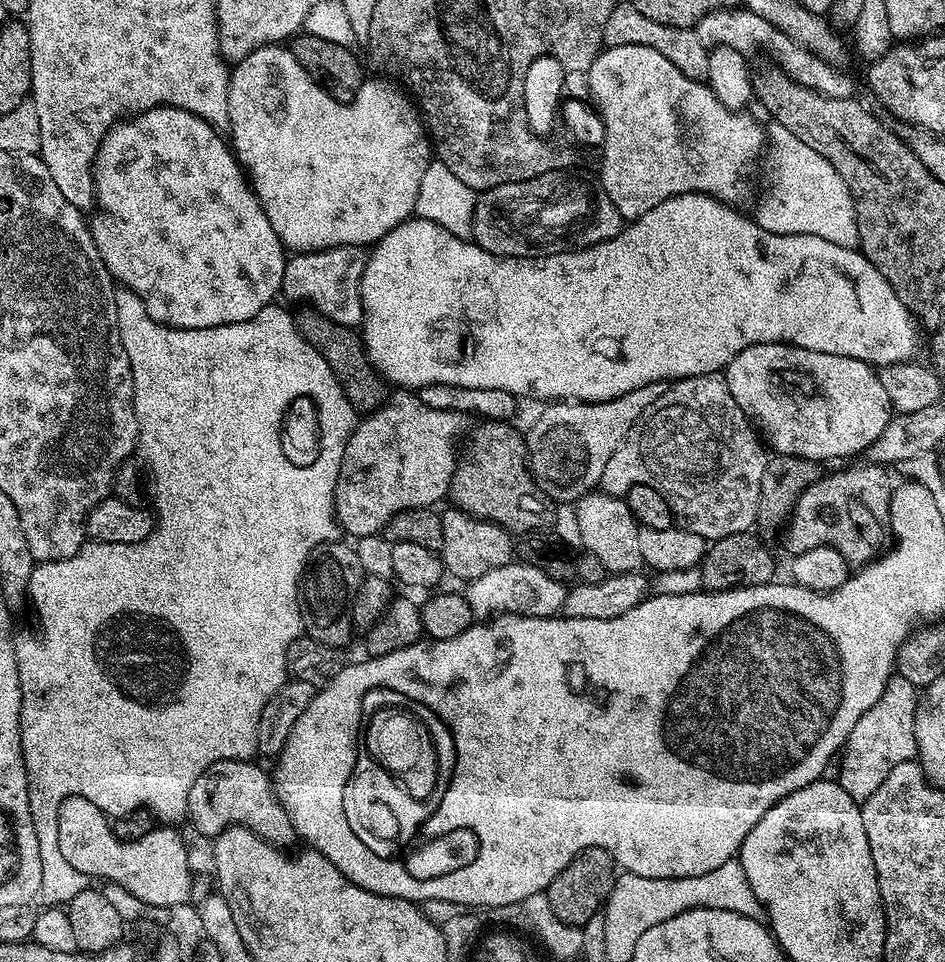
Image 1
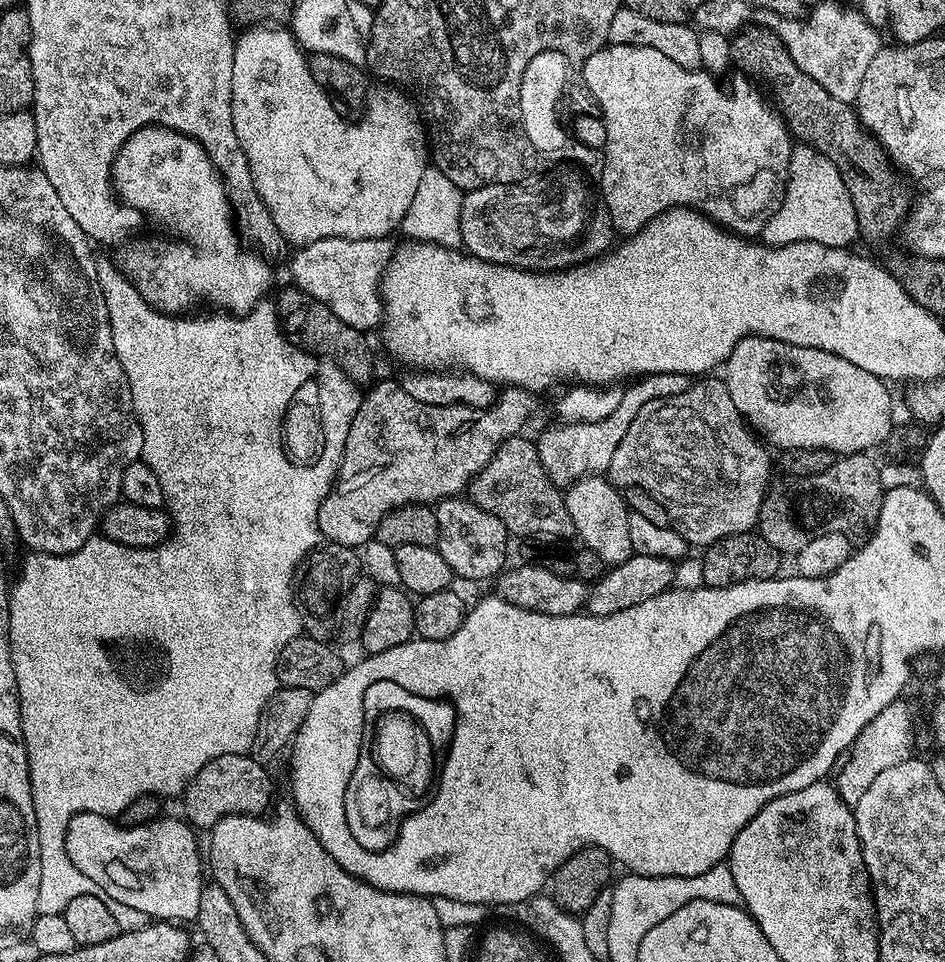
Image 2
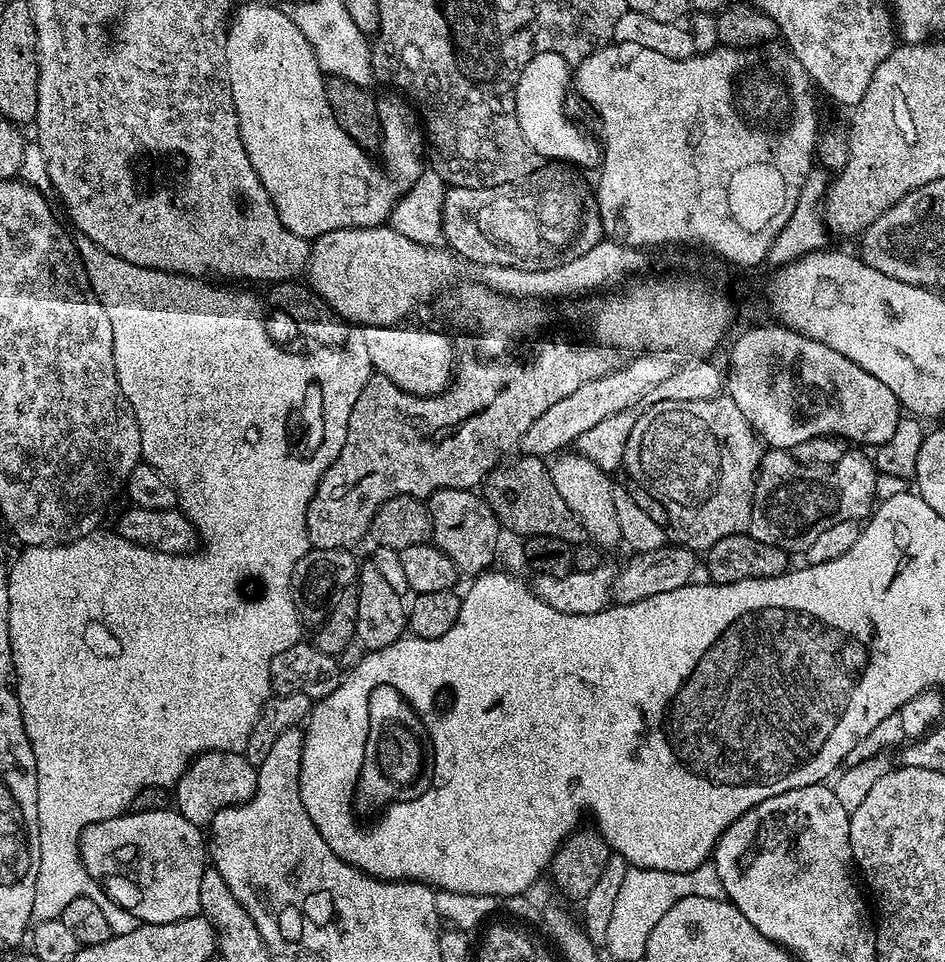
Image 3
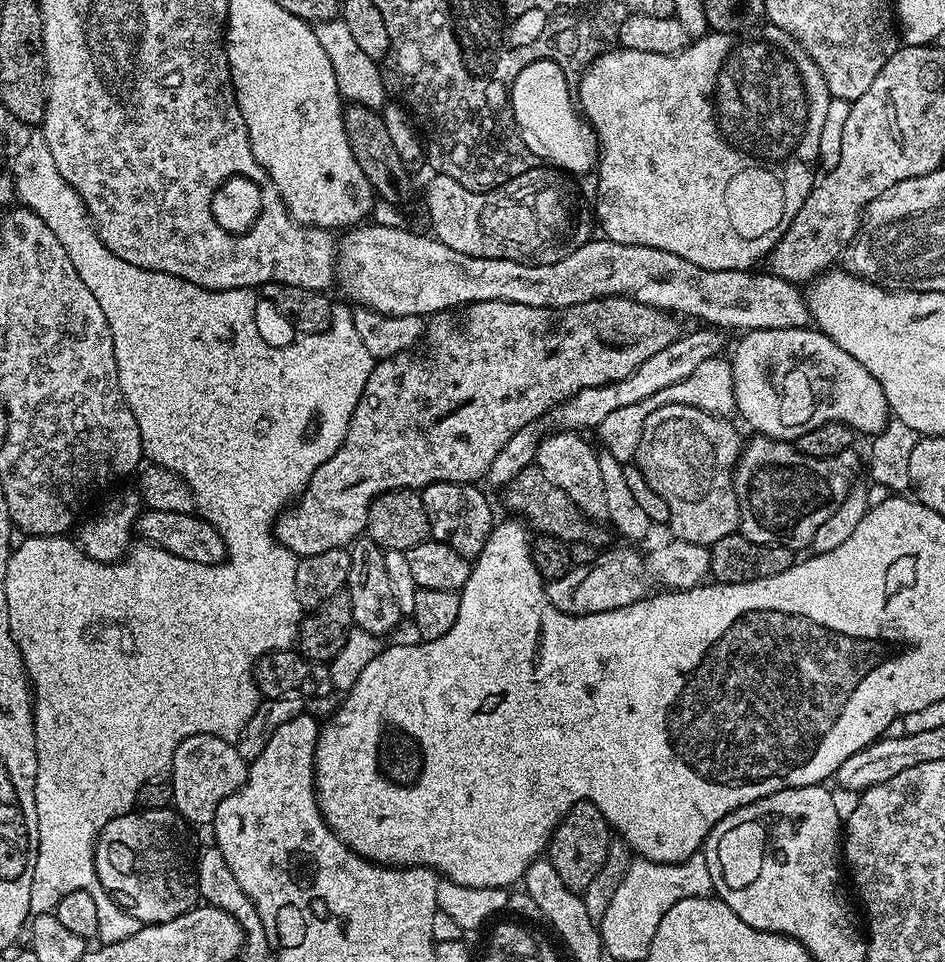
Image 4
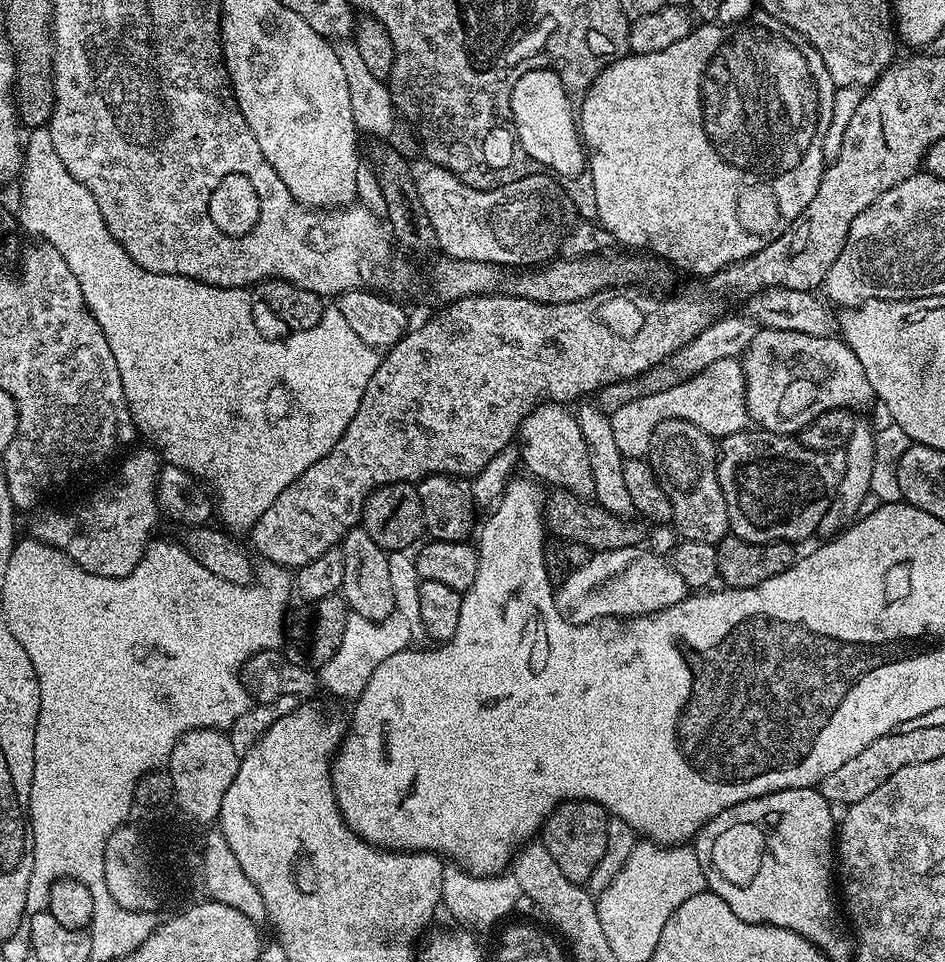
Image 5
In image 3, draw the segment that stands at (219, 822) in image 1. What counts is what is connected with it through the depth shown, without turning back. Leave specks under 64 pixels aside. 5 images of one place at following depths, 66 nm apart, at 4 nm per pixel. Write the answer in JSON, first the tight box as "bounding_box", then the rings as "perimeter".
{"bounding_box":[174,752,257,826],"perimeter":[[[203,752],[189,764],[174,786],[175,807],[199,826],[211,825],[218,810],[232,804],[245,804],[256,793],[257,765],[251,764],[239,752]]]}

